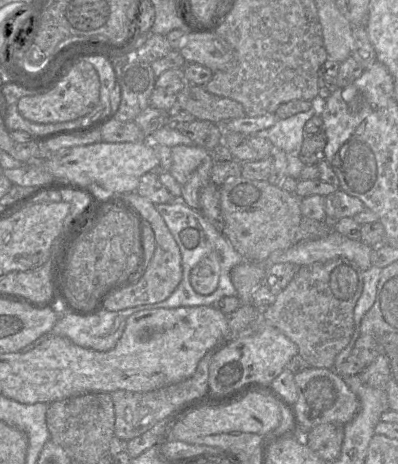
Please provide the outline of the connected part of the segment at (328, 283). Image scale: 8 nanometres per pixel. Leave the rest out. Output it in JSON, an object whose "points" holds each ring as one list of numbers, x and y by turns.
{"points":[[338,258,327,262,316,262,309,265,301,266,297,274,290,281,290,283,276,295,275,302,270,305,263,313,262,319,280,330,285,336,293,341,298,346,298,354,314,368,334,368,336,356,349,344,354,333,354,308,363,291,363,273,364,271,347,259]]}

